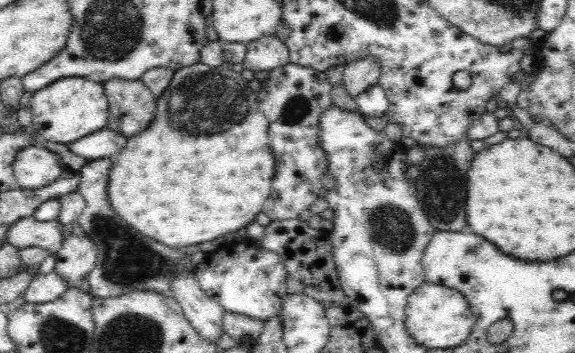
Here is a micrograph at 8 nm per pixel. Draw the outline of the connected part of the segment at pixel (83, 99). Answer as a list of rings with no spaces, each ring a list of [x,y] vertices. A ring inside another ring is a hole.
[[[62,77],[32,94],[30,108],[32,127],[40,139],[68,144],[94,133],[106,125],[107,103],[102,83],[86,77]]]

